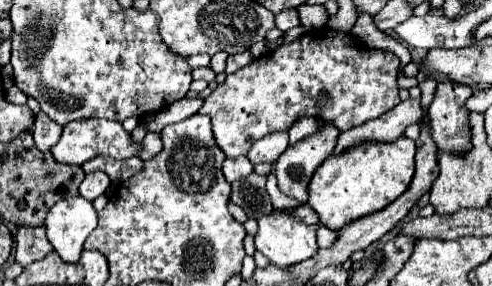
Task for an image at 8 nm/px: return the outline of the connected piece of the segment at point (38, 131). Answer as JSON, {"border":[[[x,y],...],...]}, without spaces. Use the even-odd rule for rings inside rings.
{"border":[[[38,112],[34,118],[36,118],[36,120],[34,120],[32,136],[34,136],[34,140],[36,140],[36,146],[38,146],[38,150],[48,152],[48,148],[52,148],[52,146],[58,142],[58,136],[60,136],[62,126],[54,124],[54,122],[52,122],[46,114],[42,114],[42,112]]]}

